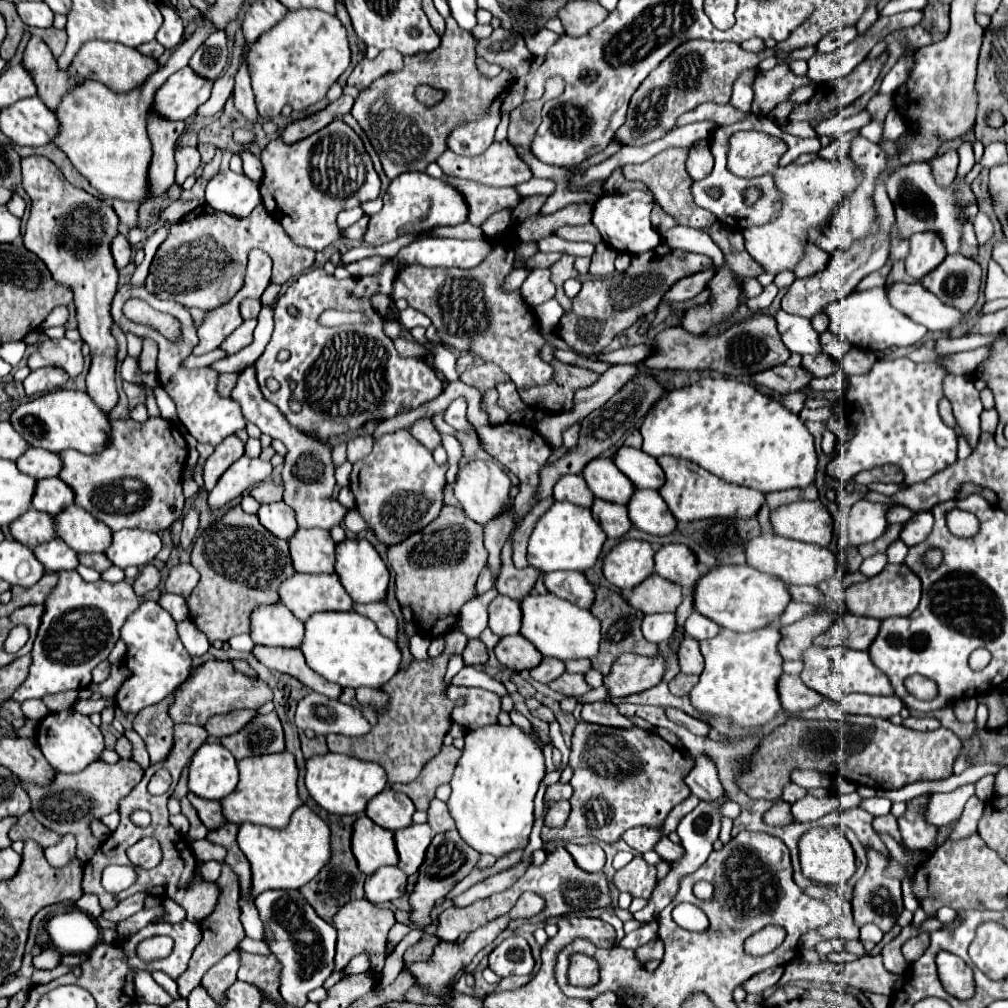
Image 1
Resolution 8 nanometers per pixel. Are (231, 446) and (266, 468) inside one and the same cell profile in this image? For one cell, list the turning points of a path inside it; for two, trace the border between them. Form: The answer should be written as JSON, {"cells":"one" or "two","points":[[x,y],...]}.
{"cells":"two","points":[[209,492],[218,484],[220,477],[228,470],[228,467],[238,461],[238,459],[241,459],[245,454]]}

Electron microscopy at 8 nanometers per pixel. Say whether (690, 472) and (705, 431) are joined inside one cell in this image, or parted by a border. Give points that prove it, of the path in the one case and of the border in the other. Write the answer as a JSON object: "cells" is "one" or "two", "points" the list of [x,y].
{"cells":"two","points":[[657,458],[662,455],[673,455],[682,459],[689,459],[706,469],[706,471],[710,471],[710,473],[717,475],[720,479],[729,482]]}

